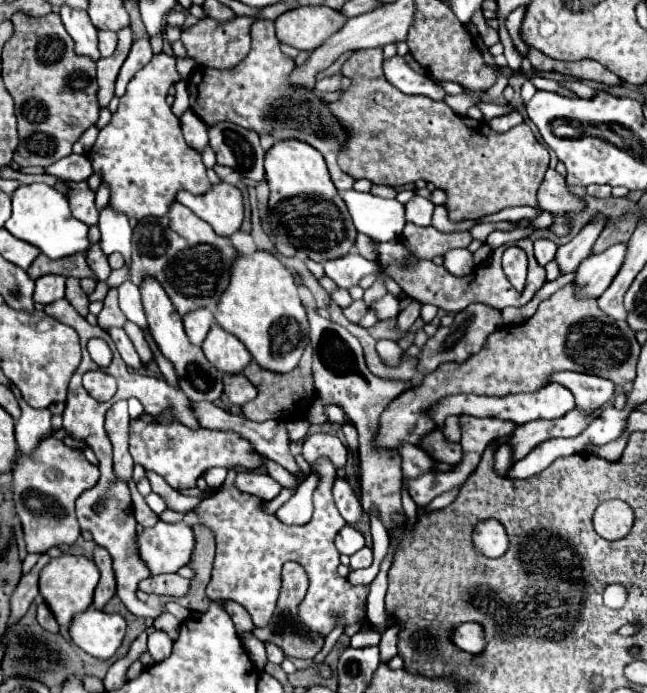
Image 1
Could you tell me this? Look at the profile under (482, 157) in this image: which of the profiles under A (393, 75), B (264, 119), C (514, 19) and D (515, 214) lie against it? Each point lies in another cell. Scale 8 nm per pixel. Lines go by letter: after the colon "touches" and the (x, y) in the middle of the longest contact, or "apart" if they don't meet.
A: touches (404, 92)
B: touches (342, 146)
C: apart
D: touches (507, 207)

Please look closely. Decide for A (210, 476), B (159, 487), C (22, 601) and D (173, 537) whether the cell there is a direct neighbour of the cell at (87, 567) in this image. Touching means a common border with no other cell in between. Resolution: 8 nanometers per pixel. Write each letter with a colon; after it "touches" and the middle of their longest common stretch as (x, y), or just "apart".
A: apart
B: apart
C: touches (39, 575)
D: apart

